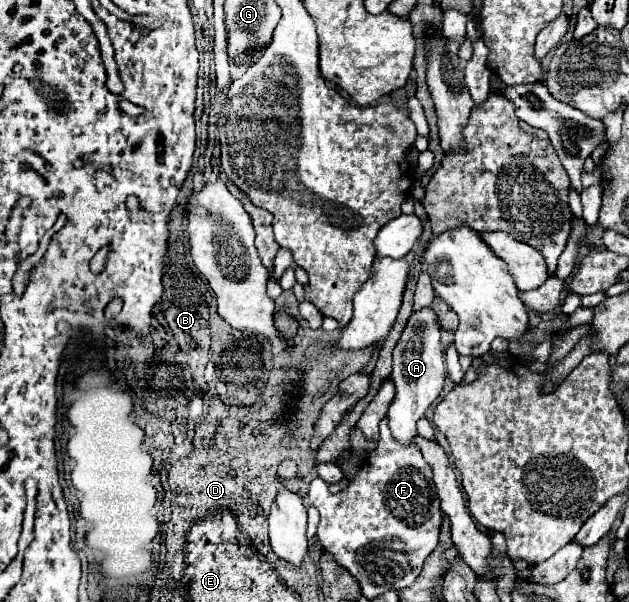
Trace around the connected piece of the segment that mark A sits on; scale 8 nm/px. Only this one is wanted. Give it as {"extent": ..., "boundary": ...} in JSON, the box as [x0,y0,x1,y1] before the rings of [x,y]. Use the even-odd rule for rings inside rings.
{"extent":[389,307,447,443],"boundary":[[[423,307],[421,311],[413,311],[403,335],[393,351],[393,373],[391,379],[395,383],[395,399],[389,405],[389,419],[393,437],[401,443],[413,443],[413,435],[417,433],[415,423],[425,415],[425,409],[439,397],[443,389],[443,381],[447,377],[445,355],[441,347],[441,327],[437,323],[437,313],[433,307]]]}

